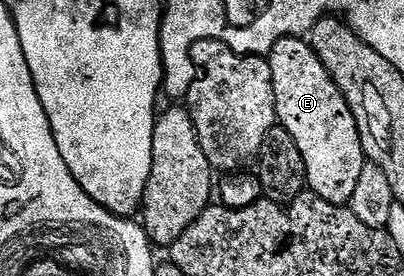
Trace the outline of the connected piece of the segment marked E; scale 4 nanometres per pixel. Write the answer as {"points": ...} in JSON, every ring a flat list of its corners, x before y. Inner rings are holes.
{"points":[[285,37,272,47,268,55,272,71,272,91,277,124,296,139,300,155,304,155,306,184,309,192,333,205,349,206,356,192,360,171,368,164,362,149,356,119,332,75,314,54,309,40]]}

